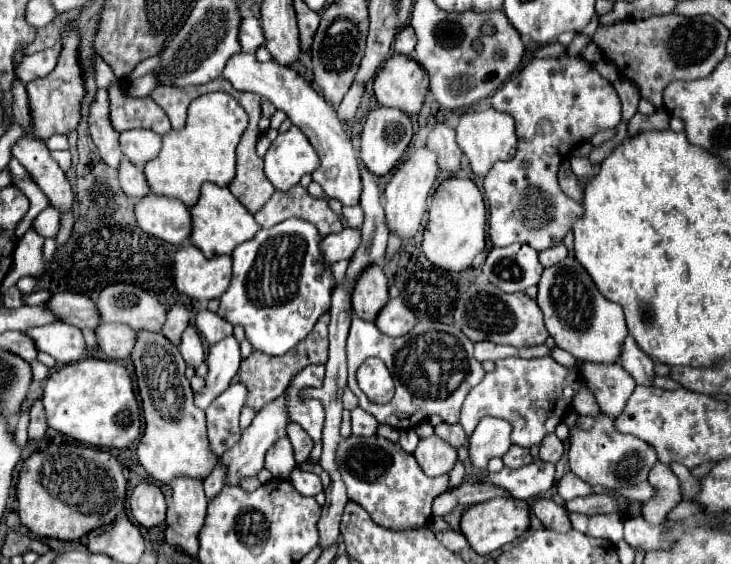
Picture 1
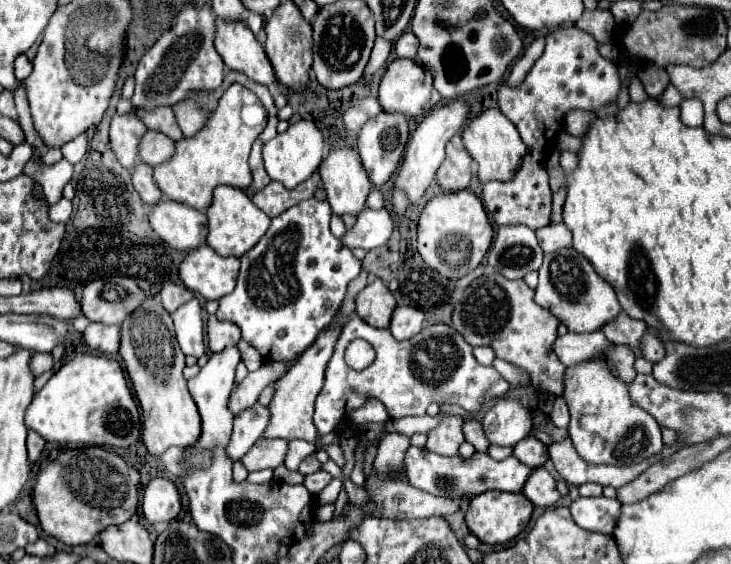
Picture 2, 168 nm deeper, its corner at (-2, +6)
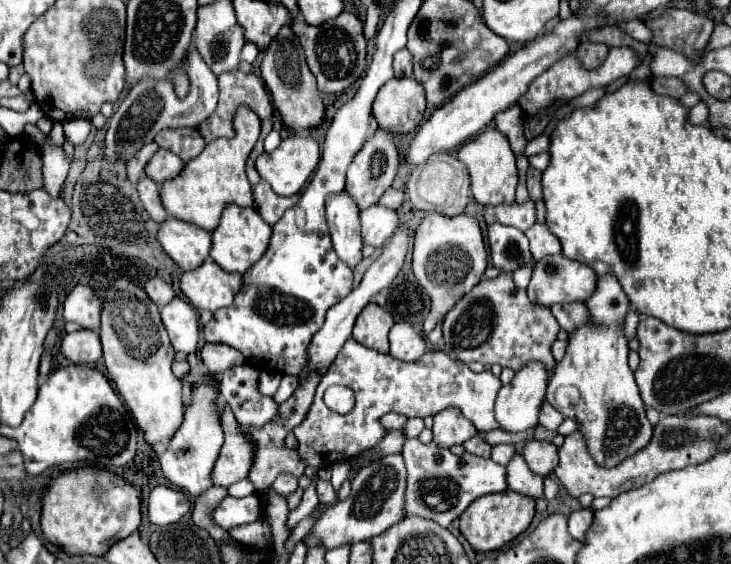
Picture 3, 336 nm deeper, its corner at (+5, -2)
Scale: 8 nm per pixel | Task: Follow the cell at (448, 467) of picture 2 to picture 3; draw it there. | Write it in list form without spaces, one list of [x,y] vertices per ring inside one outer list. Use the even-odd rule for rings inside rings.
[[[412,438],[404,444],[404,462],[408,470],[406,512],[412,516],[430,518],[444,528],[448,528],[450,522],[456,520],[472,500],[484,494],[508,490],[506,466],[468,452],[458,458],[450,450],[438,448],[434,444],[422,444],[418,438]]]

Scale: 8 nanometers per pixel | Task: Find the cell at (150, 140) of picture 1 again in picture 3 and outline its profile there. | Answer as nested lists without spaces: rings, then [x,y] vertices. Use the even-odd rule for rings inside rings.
[[[160,148],[160,150],[148,160],[148,166],[146,166],[144,172],[146,172],[146,176],[152,178],[156,184],[162,184],[162,182],[178,176],[178,174],[182,172],[182,168],[184,168],[184,162],[182,162],[176,154]]]

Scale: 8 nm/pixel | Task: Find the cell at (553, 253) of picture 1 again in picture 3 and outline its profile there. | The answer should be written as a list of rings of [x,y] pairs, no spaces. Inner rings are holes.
[[[534,224],[526,230],[526,236],[530,240],[530,252],[548,252],[550,256],[562,252],[560,240],[544,224]]]

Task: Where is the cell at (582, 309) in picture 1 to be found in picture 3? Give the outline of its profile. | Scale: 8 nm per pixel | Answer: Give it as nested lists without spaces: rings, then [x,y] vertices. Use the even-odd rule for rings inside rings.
[[[558,254],[558,256],[542,258],[534,264],[532,280],[530,280],[526,292],[534,304],[540,304],[544,308],[552,308],[552,304],[568,304],[568,302],[582,302],[584,304],[594,294],[596,282],[598,282],[596,272],[590,266],[584,266],[576,260],[566,258],[564,254]]]

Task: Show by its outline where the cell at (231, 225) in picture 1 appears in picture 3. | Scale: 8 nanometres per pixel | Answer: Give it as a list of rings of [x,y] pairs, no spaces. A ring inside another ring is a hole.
[[[228,204],[222,210],[220,224],[212,230],[210,258],[226,272],[244,274],[244,270],[248,270],[266,252],[270,236],[272,236],[272,226],[266,224],[254,208],[240,208],[236,204]]]

